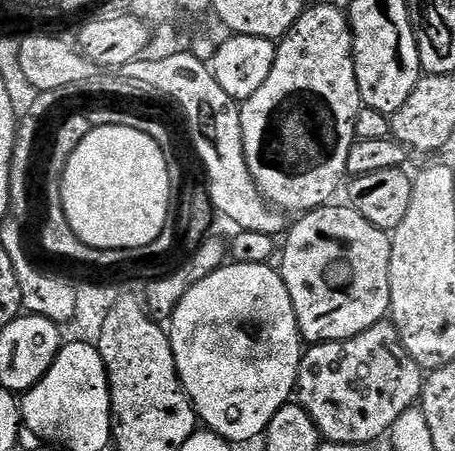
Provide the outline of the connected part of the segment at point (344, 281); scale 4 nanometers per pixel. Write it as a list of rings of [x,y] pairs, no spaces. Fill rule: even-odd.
[[[327,205],[315,211],[307,211],[298,224],[289,228],[285,236],[286,248],[281,248],[282,267],[280,274],[288,285],[288,297],[292,297],[292,309],[296,309],[296,321],[307,344],[331,343],[351,339],[364,329],[383,322],[390,309],[390,240],[387,232],[381,231],[372,221],[364,221],[349,205]]]

